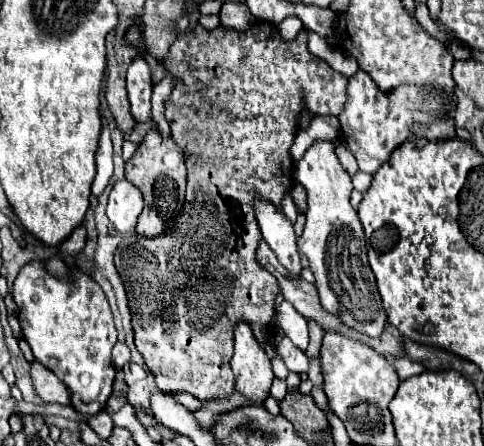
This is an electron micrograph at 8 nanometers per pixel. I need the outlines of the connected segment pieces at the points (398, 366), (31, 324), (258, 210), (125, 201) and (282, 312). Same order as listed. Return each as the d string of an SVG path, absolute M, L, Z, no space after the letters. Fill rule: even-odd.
M401 356L401 358L395 358L395 370L399 372L399 378L401 378L401 380L405 380L405 378L411 378L413 374L423 372L425 368L423 368L421 364L415 364L415 362L407 360L405 356Z
M33 260L17 274L11 296L19 306L19 324L23 338L29 342L35 360L51 370L71 394L71 406L83 414L99 414L111 392L115 368L111 362L111 348L117 342L117 330L105 294L97 282L81 274L71 262L73 282L63 282L49 276L41 260Z
M255 196L253 200L255 218L259 224L259 230L263 234L263 240L269 244L269 248L275 252L277 260L295 276L301 272L299 264L299 252L297 252L297 236L293 230L293 222L285 218L285 214L271 204L269 200Z
M119 180L111 194L107 204L107 218L113 222L113 226L119 232L131 232L137 224L137 216L143 210L143 198L133 184L127 180Z
M283 302L277 310L277 320L279 320L279 326L285 330L285 334L291 338L291 342L297 348L305 350L307 344L309 344L307 322L305 322L303 316L299 316L299 312L295 312L295 306Z

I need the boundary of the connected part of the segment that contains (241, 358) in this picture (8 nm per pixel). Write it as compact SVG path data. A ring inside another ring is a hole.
M243 320L235 324L235 354L231 358L231 368L235 374L235 388L261 404L273 382L271 358L255 338L251 326Z

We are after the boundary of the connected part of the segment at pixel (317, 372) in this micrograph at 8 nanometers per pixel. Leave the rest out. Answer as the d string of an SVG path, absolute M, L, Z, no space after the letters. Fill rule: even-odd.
M317 356L317 358L311 358L311 366L309 366L309 372L307 372L307 376L309 376L309 380L313 382L313 384L323 384L323 374L321 374L321 362L319 362L321 358Z

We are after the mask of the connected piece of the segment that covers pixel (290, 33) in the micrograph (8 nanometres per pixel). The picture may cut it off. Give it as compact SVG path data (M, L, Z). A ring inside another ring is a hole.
M289 16L277 28L279 28L279 34L283 36L283 40L293 40L299 34L299 30L303 28L303 24L301 24L301 20L295 20L295 16Z

